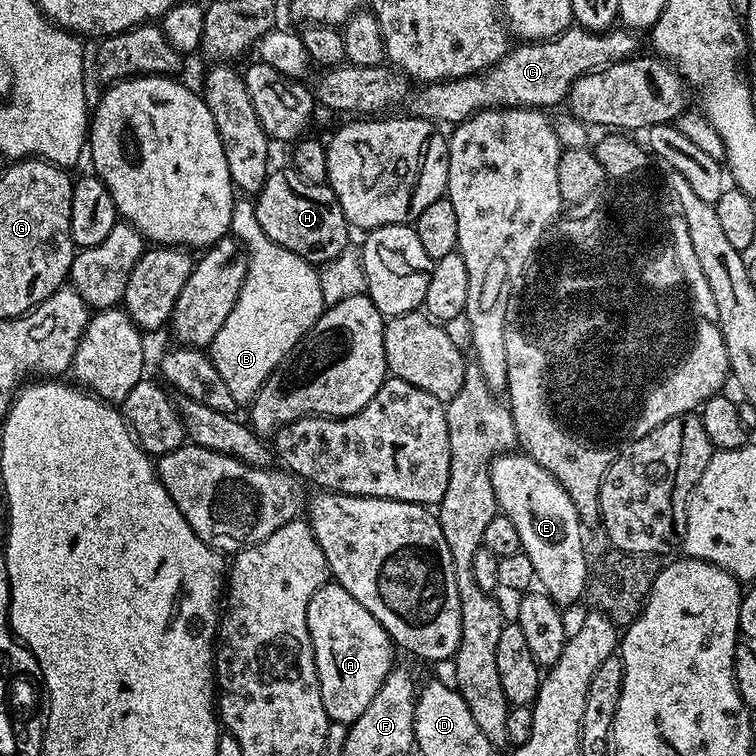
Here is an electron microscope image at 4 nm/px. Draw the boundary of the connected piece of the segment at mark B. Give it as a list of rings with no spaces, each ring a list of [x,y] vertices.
[[[251,199],[246,204],[237,204],[233,200],[230,232],[247,251],[248,269],[246,278],[242,282],[242,290],[238,294],[238,302],[234,302],[234,310],[230,310],[226,322],[222,322],[222,330],[218,330],[218,334],[212,339],[210,355],[218,374],[222,374],[222,382],[226,382],[237,405],[244,406],[256,397],[266,378],[270,378],[273,370],[308,335],[314,322],[318,322],[318,318],[324,313],[326,305],[322,298],[319,271],[309,260],[304,260],[298,254],[286,250],[286,246],[278,246],[278,242],[269,238],[266,230],[258,226],[256,205]]]

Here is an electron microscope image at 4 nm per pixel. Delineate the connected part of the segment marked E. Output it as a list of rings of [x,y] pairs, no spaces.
[[[519,451],[497,456],[492,462],[490,480],[494,482],[497,509],[514,522],[520,547],[534,565],[539,587],[555,604],[572,604],[588,584],[588,556],[584,553],[584,536],[580,515],[562,486],[534,458]]]

